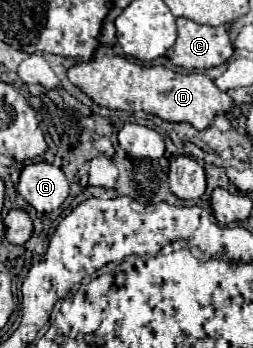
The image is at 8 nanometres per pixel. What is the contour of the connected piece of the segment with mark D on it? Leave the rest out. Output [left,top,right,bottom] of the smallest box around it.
[66,44,234,130]

